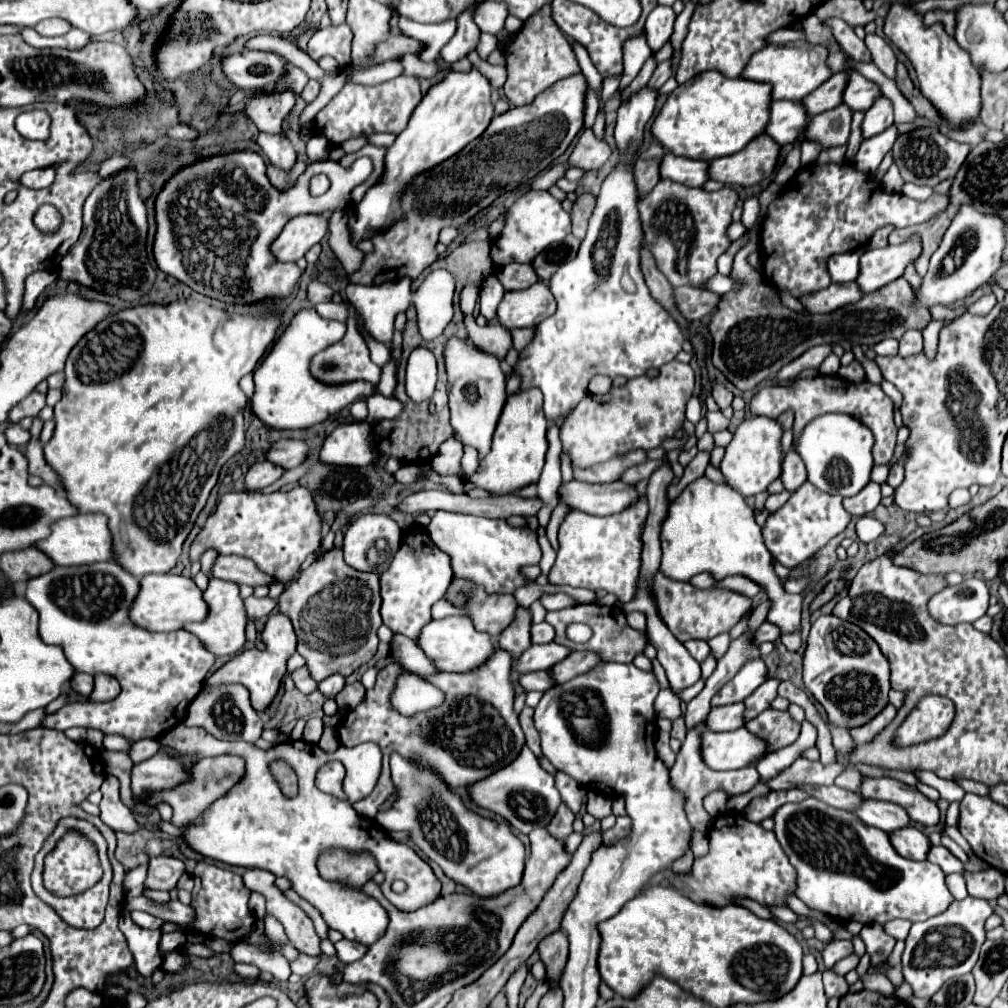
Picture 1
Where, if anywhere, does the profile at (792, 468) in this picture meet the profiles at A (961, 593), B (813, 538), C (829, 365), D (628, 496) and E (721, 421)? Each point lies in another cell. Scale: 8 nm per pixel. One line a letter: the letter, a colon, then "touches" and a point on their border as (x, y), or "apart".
A: apart
B: touches (799, 486)
C: apart
D: apart
E: apart

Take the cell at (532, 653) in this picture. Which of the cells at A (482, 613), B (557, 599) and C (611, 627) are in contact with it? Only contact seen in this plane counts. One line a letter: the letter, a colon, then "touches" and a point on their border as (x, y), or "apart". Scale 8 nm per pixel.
A: apart
B: apart
C: touches (564, 645)

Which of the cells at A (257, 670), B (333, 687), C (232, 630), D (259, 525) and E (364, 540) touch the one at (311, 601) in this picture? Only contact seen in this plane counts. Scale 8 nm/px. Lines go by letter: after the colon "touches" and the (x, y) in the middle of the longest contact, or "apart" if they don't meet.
A: touches (291, 625)
B: touches (332, 675)
C: apart
D: touches (295, 578)
E: touches (354, 567)

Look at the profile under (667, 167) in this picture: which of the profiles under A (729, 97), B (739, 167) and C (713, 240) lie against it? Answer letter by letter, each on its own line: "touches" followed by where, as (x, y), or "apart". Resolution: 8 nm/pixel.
A: touches (689, 157)
B: touches (708, 171)
C: touches (681, 182)

